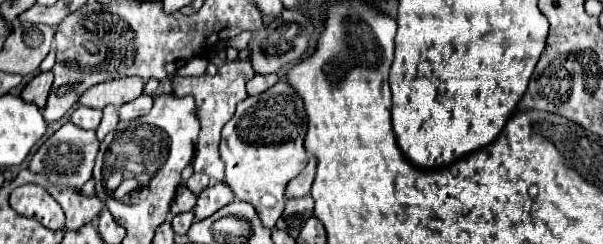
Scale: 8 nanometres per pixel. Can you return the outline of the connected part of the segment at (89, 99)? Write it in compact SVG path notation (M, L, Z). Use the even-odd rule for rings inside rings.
M119 78L101 82L87 92L83 92L83 98L79 98L79 104L89 108L105 108L107 104L121 106L129 100L135 100L143 94L145 80L143 78Z

